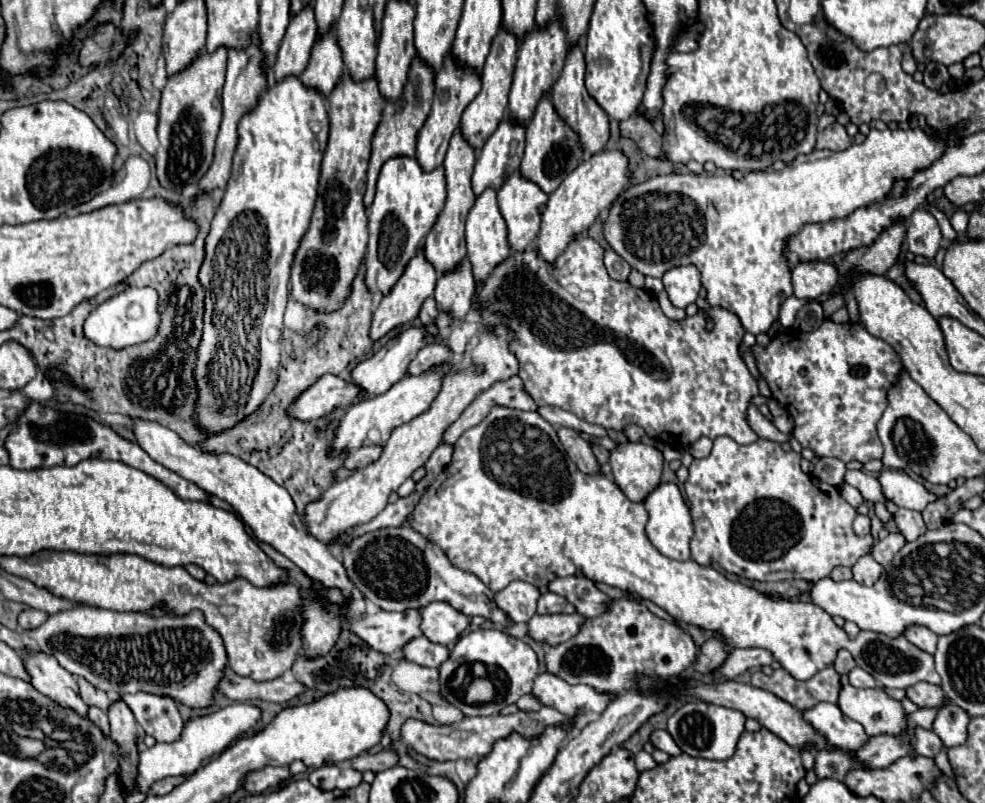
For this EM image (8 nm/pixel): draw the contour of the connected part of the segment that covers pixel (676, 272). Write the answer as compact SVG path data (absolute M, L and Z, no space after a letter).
M677 266L663 274L665 292L669 294L669 300L677 308L687 308L691 302L697 300L701 282L701 274L695 266Z

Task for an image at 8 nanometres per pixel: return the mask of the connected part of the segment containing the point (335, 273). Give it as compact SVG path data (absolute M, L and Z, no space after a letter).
M343 74L341 82L335 86L333 94L329 96L329 144L323 156L321 164L321 178L319 178L319 198L313 210L311 226L301 240L301 246L295 254L293 270L291 270L291 298L303 308L313 312L335 312L345 304L349 296L349 288L357 276L357 268L363 264L365 252L367 252L367 214L363 206L363 194L365 194L365 174L371 154L371 138L375 134L375 128L381 120L383 112L383 98L377 90L377 80L365 80L361 84L355 84L349 74Z

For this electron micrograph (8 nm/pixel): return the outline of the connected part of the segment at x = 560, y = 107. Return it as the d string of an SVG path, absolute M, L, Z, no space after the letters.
M575 46L569 50L565 68L551 90L551 100L553 100L553 108L557 108L557 116L561 116L561 120L565 120L565 124L569 124L569 128L573 128L573 132L577 132L583 152L593 156L593 154L601 152L609 140L609 118L603 112L603 108L589 96L585 82L583 82L583 74L585 74L583 50L579 46Z

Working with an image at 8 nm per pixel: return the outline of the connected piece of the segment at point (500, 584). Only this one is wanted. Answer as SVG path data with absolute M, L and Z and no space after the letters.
M495 406L487 418L463 432L455 444L455 456L443 470L443 478L437 478L423 492L417 508L407 520L415 532L437 544L455 568L479 576L493 592L503 590L513 580L523 580L541 588L555 578L585 576L593 582L603 582L651 600L675 620L719 632L729 648L765 648L795 680L813 678L819 670L835 662L839 648L845 648L851 652L855 664L869 672L883 688L909 688L921 680L941 684L933 656L909 644L903 634L889 638L885 634L861 630L855 638L849 638L823 608L811 602L791 602L777 594L763 594L747 584L725 578L713 566L701 566L695 560L679 562L663 556L649 542L643 528L645 522L645 506L641 502L631 502L611 478L603 474L589 476L577 470L561 446L557 430L547 420L537 412L505 406Z

